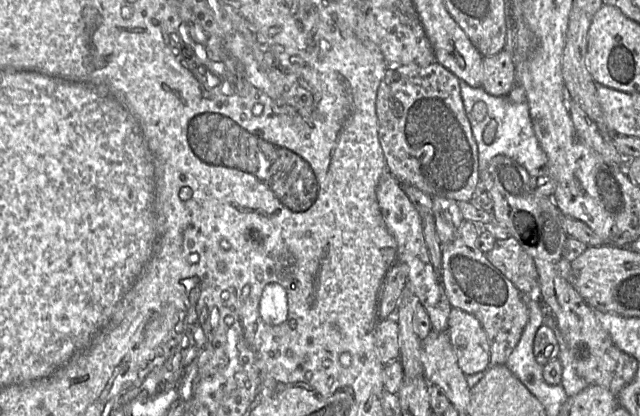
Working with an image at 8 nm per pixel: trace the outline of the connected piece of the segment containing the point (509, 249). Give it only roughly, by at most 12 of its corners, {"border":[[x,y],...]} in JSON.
{"border":[[514,237],[488,260],[526,297],[537,296],[533,258]]}

